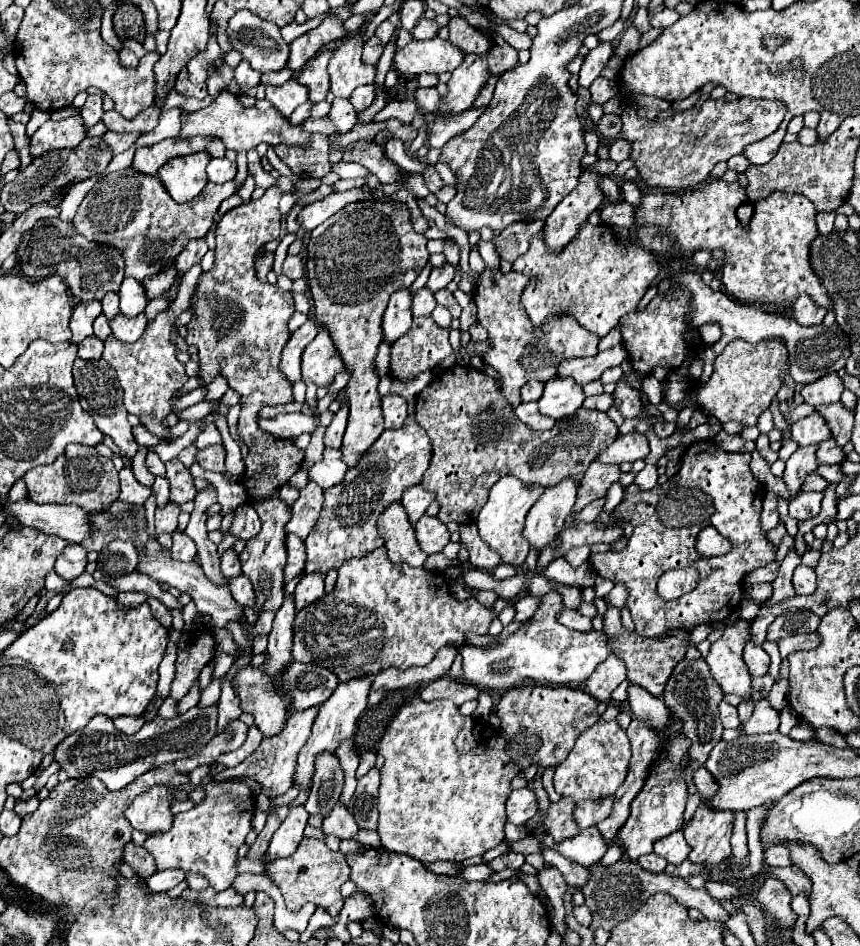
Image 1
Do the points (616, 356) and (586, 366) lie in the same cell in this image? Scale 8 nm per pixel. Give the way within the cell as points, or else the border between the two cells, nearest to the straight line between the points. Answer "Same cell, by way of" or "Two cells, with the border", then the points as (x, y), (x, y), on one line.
Same cell, by way of (601, 360)

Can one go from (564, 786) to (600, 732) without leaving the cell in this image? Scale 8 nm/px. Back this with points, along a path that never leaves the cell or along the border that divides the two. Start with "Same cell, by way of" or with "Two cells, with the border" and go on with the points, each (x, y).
Same cell, by way of (583, 754)

